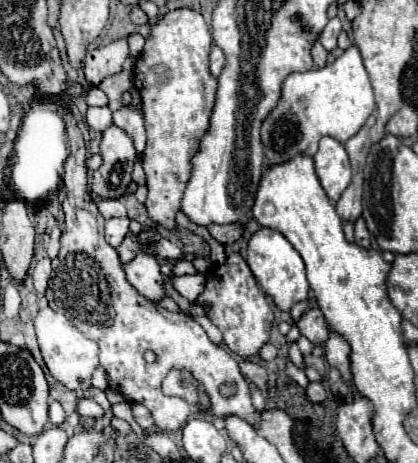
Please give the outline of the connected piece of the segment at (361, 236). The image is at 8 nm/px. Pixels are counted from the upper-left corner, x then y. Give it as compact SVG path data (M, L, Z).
M362 216L354 222L354 240L356 240L360 246L364 246L364 248L370 246L370 232L368 232Z

